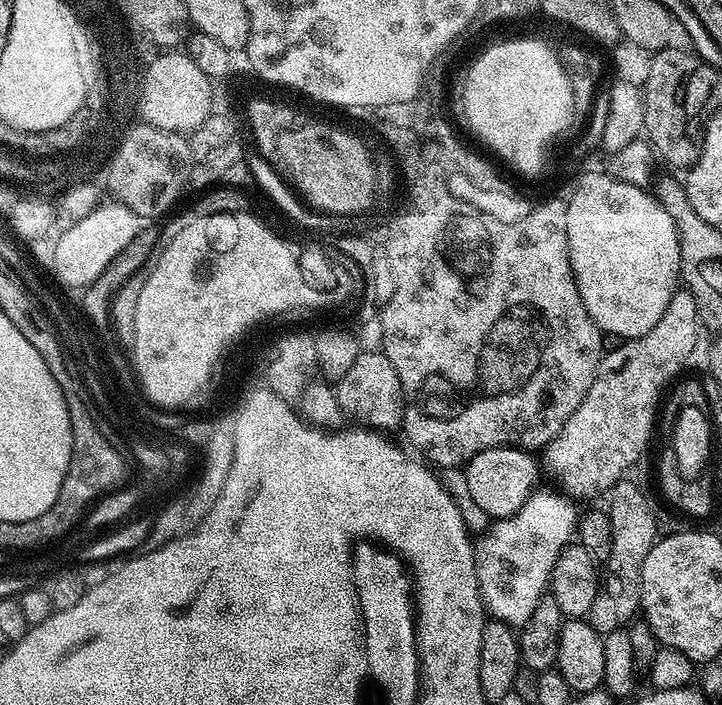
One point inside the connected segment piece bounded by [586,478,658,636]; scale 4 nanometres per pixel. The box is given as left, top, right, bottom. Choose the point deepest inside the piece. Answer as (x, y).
(617, 603)

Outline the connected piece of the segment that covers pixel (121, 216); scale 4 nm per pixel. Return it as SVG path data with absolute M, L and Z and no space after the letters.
M115 202L101 203L87 218L82 218L82 222L72 226L60 237L60 248L56 247L54 252L54 265L60 277L68 284L92 284L94 278L98 278L98 274L102 274L102 270L106 270L106 266L110 266L114 258L118 258L118 253L145 224L145 217L134 214L134 210L126 206Z

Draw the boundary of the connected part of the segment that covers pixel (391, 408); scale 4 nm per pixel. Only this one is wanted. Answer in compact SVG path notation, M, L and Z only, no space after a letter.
M361 351L358 358L354 358L354 366L346 370L346 374L339 380L334 388L336 401L340 411L344 413L349 421L357 420L357 425L368 430L388 430L384 428L399 429L404 423L404 391L398 378L398 370L394 370L394 362L384 356L383 351L368 352Z

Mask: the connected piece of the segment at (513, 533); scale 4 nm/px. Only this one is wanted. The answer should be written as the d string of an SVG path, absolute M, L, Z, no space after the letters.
M554 490L540 491L533 491L527 502L513 516L489 523L488 528L479 533L474 544L476 582L480 600L484 603L484 611L491 619L500 620L511 626L524 624L542 596L549 591L554 562L558 554L573 539L578 528L577 505L569 497Z

